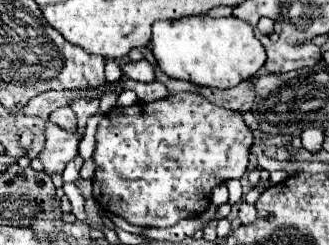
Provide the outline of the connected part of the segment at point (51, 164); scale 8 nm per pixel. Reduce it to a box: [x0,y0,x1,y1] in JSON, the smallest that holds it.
[37,121,79,175]

